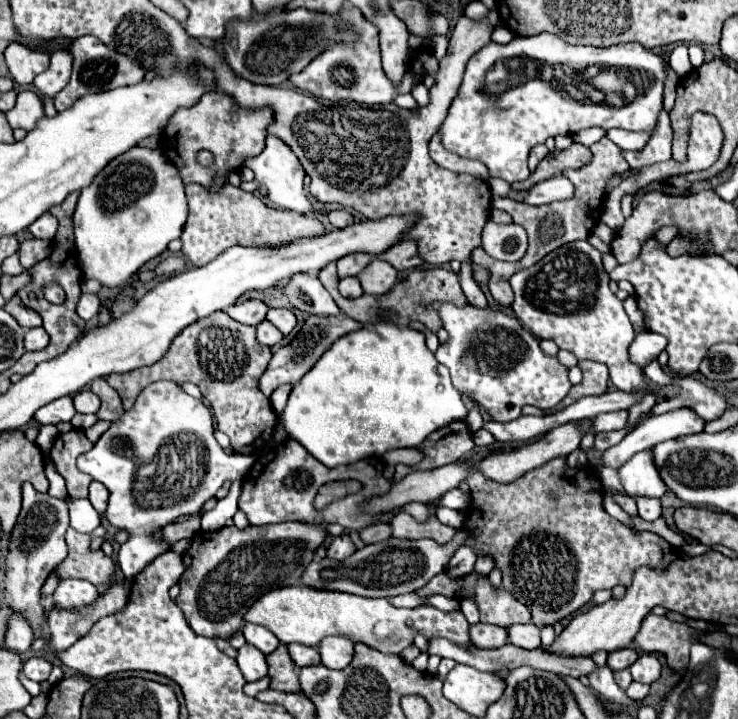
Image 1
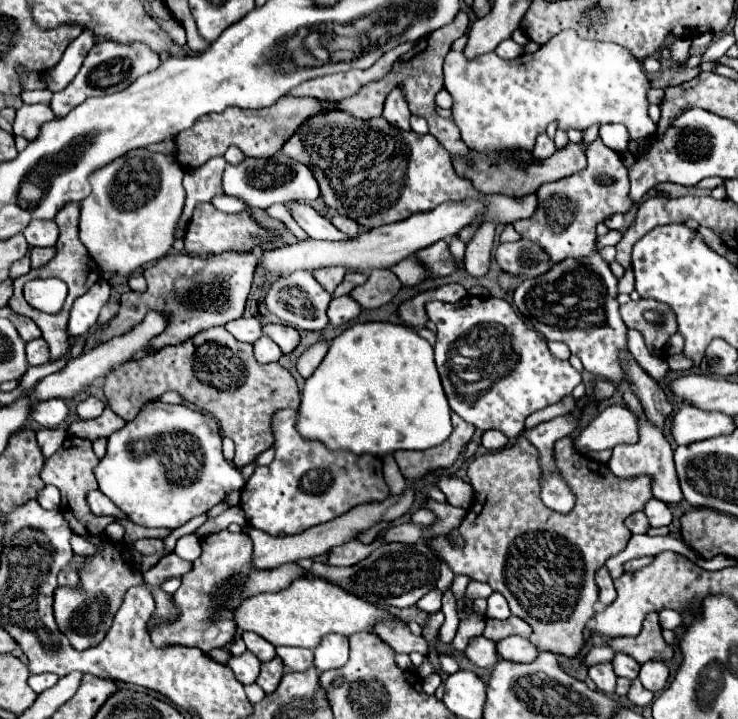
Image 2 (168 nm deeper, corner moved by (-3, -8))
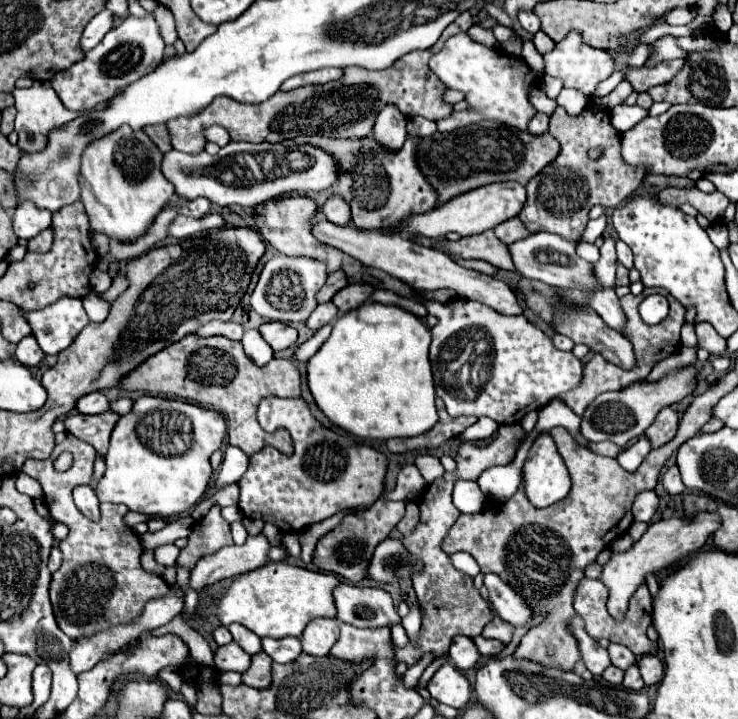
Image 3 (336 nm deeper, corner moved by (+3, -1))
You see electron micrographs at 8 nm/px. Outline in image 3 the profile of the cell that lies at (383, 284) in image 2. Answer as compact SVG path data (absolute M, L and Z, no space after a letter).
M353 283L353 285L347 285L341 291L337 291L331 301L339 309L339 313L343 315L343 313L347 313L347 311L363 305L369 299L371 291L373 291L373 287L369 287L369 285L355 285Z

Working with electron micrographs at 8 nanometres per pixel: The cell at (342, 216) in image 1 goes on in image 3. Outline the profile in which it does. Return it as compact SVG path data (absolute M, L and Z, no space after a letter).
M333 193L327 199L327 203L323 205L323 215L327 217L327 221L343 227L351 219L351 209L349 209L347 201L343 201L343 197L339 197L339 193Z

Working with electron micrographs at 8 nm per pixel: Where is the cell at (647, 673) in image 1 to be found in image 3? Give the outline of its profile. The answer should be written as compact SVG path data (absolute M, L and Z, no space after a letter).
M643 655L639 659L639 669L645 685L655 685L663 679L663 663L655 655Z

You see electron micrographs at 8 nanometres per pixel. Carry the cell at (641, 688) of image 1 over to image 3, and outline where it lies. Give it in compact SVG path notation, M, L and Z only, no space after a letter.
M637 663L631 665L627 671L625 671L625 679L623 679L623 687L627 689L633 689L633 691L641 691L643 689L643 679L641 679L641 673L639 673L639 667Z

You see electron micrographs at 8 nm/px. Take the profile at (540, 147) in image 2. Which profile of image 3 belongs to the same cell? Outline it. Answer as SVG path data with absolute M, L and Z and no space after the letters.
M537 113L531 121L529 121L529 133L533 135L541 135L547 131L547 125L549 125L549 115L545 113Z

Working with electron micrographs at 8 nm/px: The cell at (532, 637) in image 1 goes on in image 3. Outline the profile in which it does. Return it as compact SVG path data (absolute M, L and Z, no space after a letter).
M483 635L473 637L473 643L475 643L475 647L479 649L481 655L495 655L495 653L499 653L499 651L503 649L503 645L501 645L499 641L495 641L495 639L485 639Z

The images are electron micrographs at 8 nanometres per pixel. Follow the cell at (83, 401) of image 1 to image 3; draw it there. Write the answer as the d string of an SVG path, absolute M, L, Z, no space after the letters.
M93 391L93 393L87 393L83 395L79 401L77 401L77 411L83 413L83 415L97 415L97 413L105 413L109 409L109 401L103 393L99 391Z

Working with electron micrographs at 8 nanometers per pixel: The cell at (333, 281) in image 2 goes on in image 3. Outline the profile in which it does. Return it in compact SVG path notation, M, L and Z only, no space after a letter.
M283 195L283 197L275 197L271 201L265 201L263 205L255 205L253 207L253 215L255 215L255 227L259 231L259 235L273 245L279 253L285 255L305 255L305 257L313 257L319 259L323 263L327 263L327 271L337 271L343 263L343 253L335 247L329 247L325 243L319 243L313 233L313 219L317 215L317 203L311 197L301 197L301 195Z

